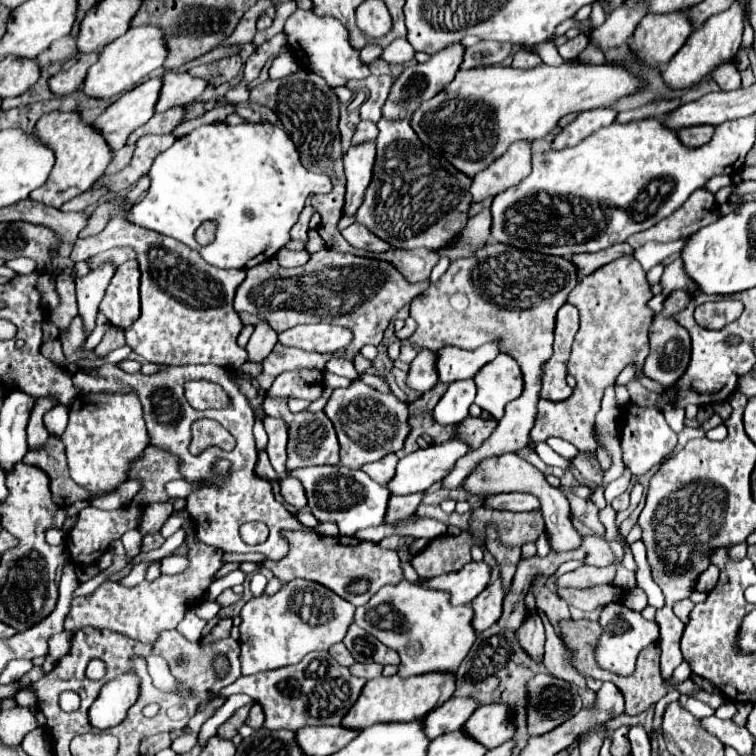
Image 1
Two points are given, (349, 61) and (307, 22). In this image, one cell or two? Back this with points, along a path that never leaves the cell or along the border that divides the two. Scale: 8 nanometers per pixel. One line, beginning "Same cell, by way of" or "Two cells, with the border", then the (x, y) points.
Same cell, by way of (346, 67), (339, 52)

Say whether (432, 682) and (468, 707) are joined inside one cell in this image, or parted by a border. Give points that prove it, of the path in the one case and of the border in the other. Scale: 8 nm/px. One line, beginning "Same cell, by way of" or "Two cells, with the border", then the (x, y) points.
Two cells, with the border (422, 722), (422, 720), (431, 711), (433, 711), (433, 709), (440, 707), (443, 703), (445, 703), (445, 701), (448, 701), (453, 696)

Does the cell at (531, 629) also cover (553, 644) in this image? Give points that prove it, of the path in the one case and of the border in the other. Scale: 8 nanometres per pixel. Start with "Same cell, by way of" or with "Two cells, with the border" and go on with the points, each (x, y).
Two cells, with the border (537, 608), (537, 614), (539, 619), (543, 621), (546, 636), (545, 656), (543, 662)

